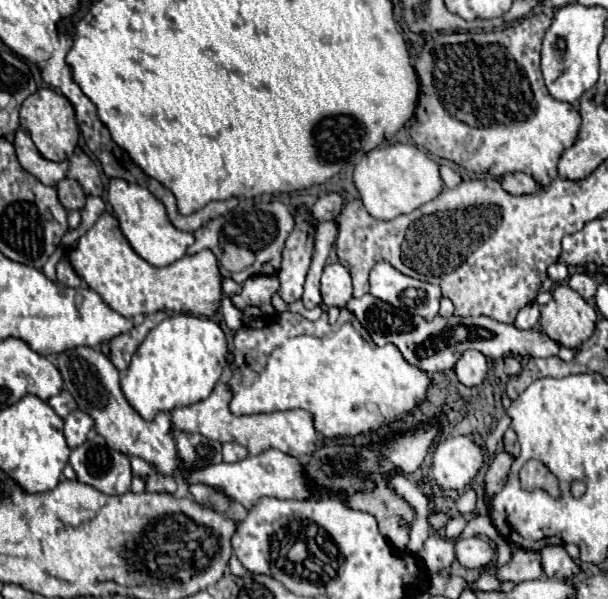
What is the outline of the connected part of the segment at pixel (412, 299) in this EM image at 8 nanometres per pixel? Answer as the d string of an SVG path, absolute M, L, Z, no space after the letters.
M378 262L370 272L370 294L402 308L410 314L432 320L438 314L442 290L434 284L404 276L386 262Z

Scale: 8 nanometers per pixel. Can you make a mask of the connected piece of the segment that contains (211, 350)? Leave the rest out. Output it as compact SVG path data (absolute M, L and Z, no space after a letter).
M174 314L148 332L122 378L122 392L144 420L152 420L156 412L170 412L210 396L226 366L226 354L226 336L216 322L192 314Z

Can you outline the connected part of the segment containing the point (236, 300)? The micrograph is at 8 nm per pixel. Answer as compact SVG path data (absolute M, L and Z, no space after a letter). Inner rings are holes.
M252 276L242 284L242 292L232 296L232 304L242 312L242 326L248 324L246 310L250 306L258 306L262 314L270 316L276 314L272 306L272 296L278 292L278 278L276 276Z

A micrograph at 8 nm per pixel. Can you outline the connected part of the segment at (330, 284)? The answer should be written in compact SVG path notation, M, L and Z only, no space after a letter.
M340 262L328 264L322 272L322 302L326 308L346 308L352 298L352 278L346 266Z

